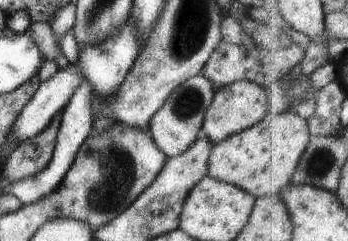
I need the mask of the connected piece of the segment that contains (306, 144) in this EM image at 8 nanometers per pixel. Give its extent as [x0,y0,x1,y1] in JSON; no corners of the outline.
[207,112,310,198]

